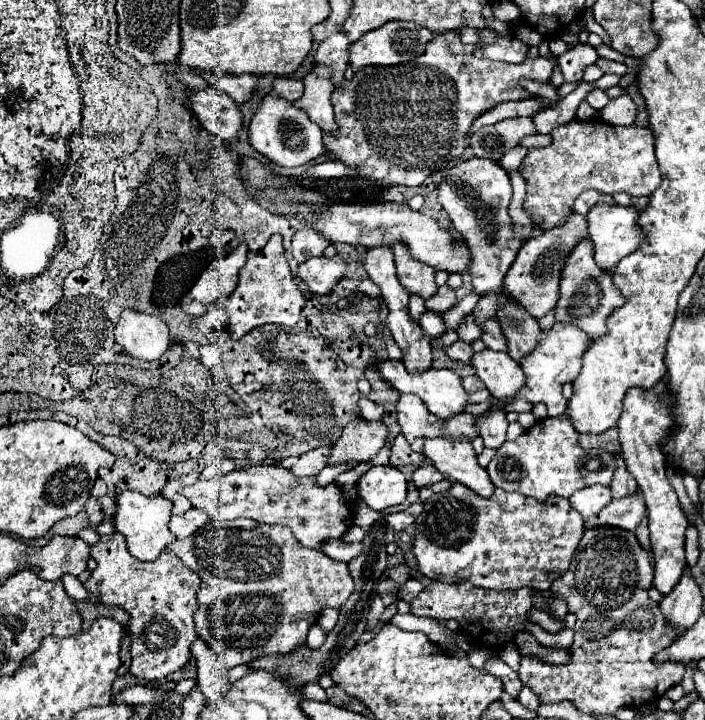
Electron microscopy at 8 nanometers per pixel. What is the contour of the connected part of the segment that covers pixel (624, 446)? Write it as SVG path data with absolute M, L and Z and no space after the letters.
M663 380L653 388L629 388L623 400L623 412L617 422L621 454L627 460L629 472L635 476L649 510L649 532L651 532L651 548L653 548L653 568L655 580L653 586L667 596L673 586L679 582L681 572L685 568L685 528L687 518L677 500L673 486L669 484L663 468L663 454L659 452L659 440L667 436L667 428L671 428L671 412L667 412L667 400L663 400Z

